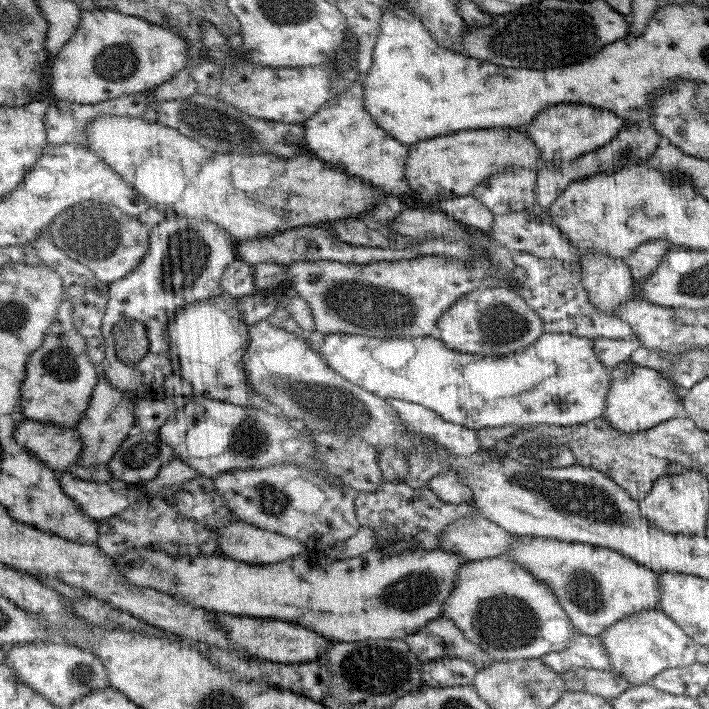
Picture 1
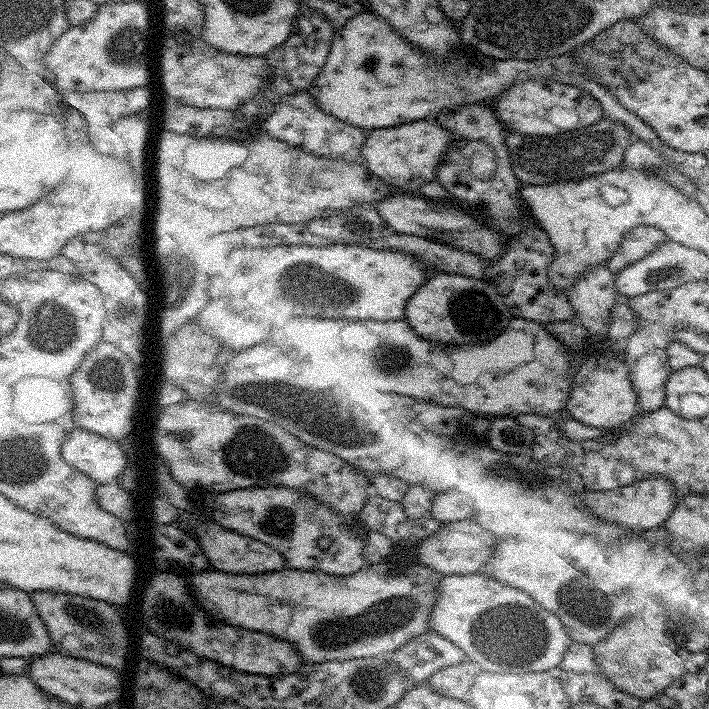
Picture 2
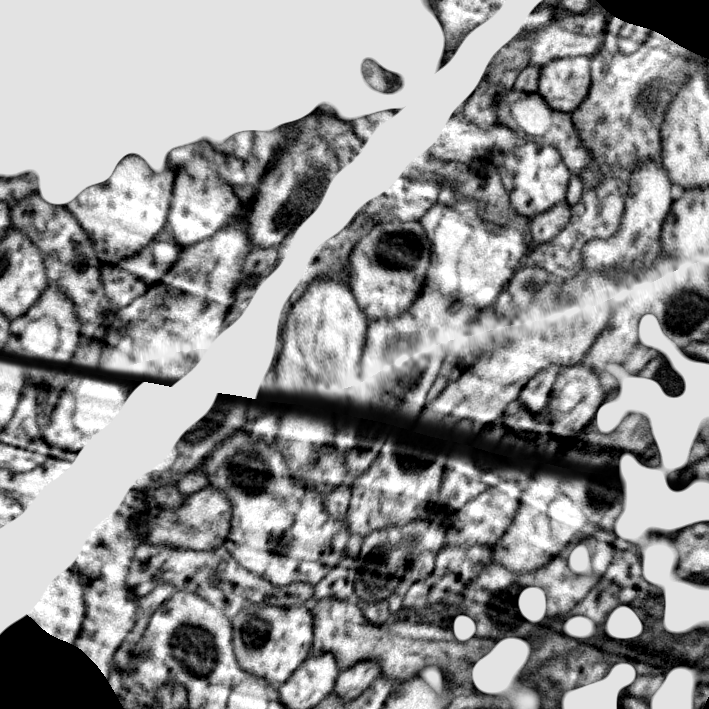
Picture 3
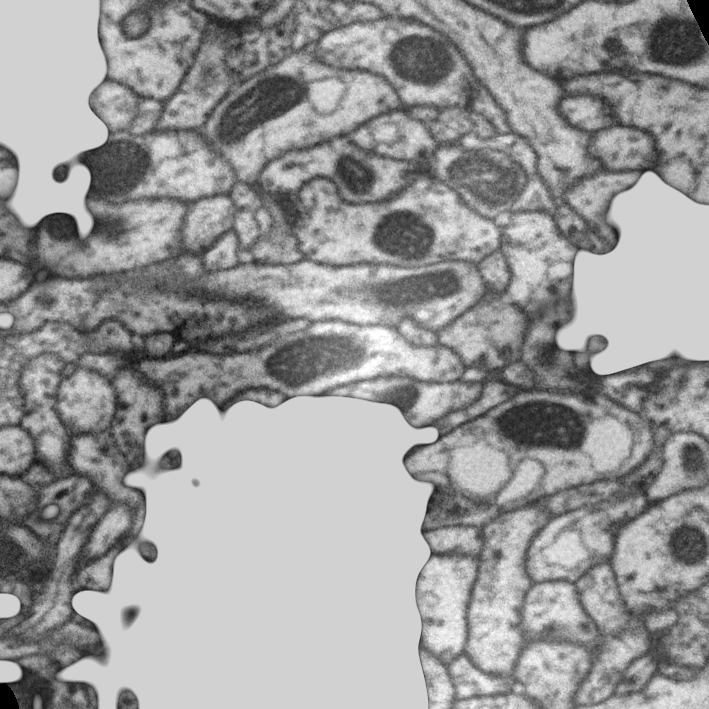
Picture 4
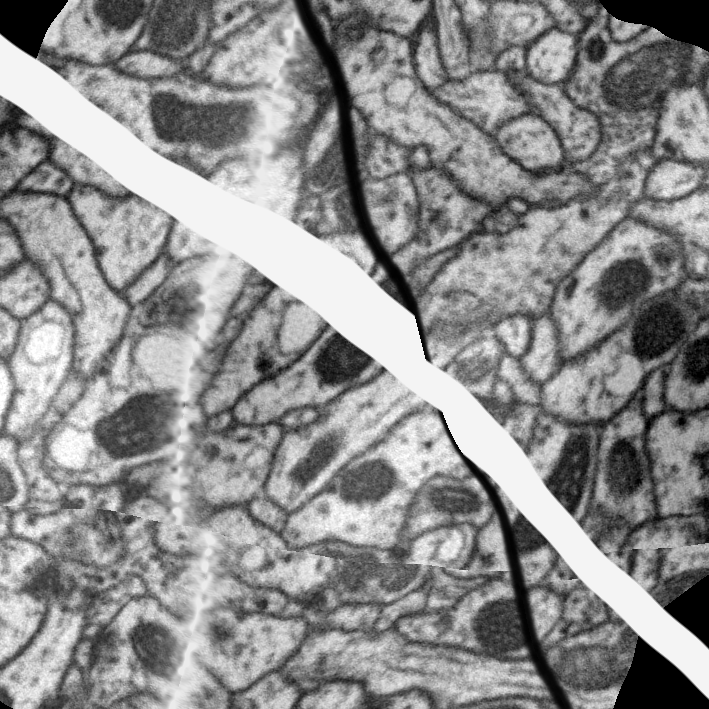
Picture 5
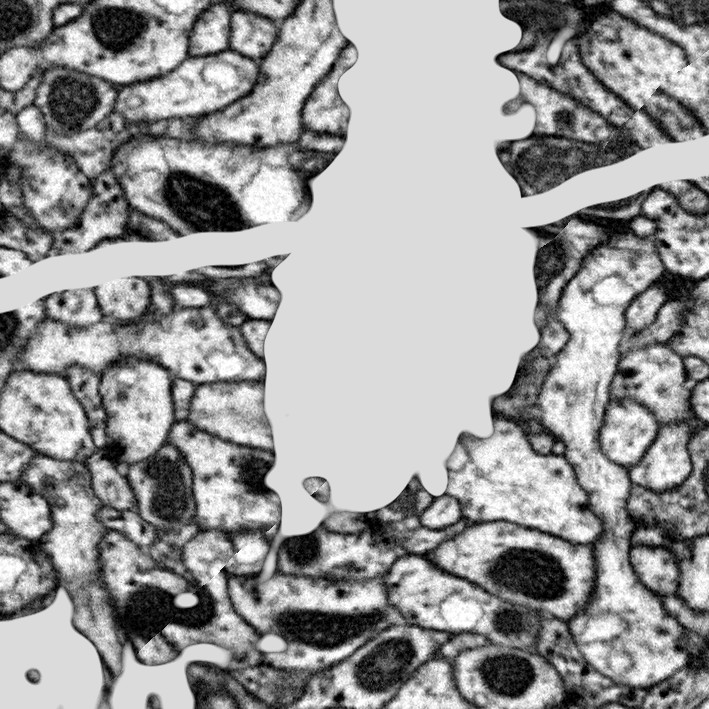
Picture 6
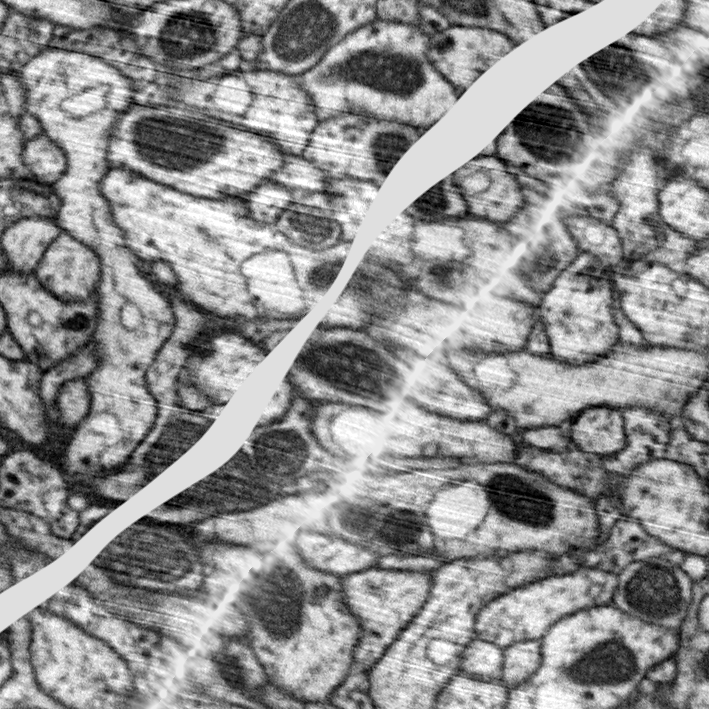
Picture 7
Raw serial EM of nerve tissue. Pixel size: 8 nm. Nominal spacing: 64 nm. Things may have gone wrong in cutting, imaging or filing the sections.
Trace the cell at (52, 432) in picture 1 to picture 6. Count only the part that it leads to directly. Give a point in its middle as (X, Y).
(6, 459)

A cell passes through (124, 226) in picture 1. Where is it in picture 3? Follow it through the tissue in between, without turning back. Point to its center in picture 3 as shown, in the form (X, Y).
(204, 522)

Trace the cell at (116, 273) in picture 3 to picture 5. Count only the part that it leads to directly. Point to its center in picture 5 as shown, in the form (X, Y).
(141, 290)

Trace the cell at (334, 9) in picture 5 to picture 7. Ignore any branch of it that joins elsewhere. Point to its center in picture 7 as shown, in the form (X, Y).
(27, 483)

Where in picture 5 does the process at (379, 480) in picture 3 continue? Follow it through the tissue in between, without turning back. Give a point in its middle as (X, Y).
(365, 505)

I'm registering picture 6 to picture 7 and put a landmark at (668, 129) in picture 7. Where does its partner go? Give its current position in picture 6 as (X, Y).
(36, 591)

